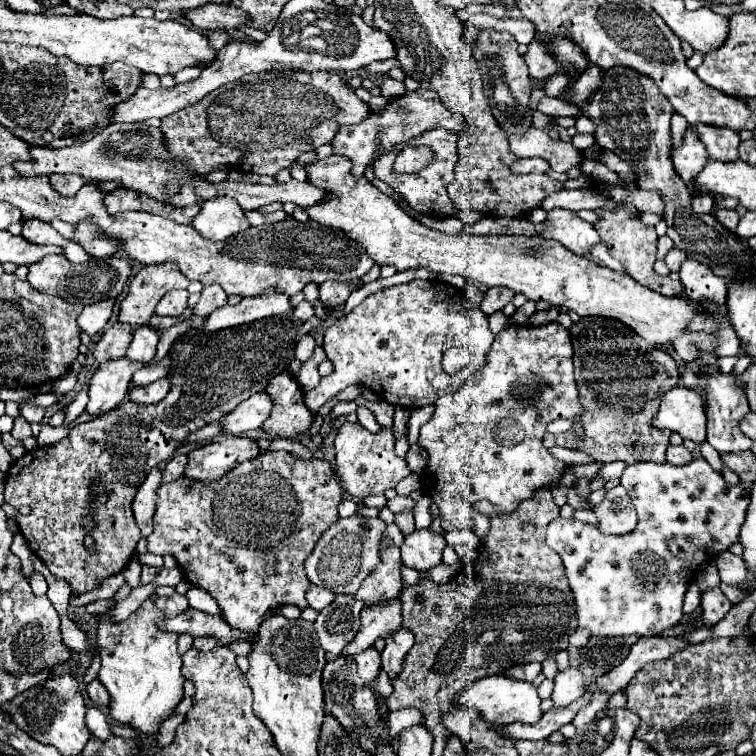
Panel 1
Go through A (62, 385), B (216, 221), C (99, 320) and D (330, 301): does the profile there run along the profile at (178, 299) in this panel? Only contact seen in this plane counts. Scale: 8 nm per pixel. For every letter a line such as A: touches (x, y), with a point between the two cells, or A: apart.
A: apart
B: apart
C: apart
D: apart

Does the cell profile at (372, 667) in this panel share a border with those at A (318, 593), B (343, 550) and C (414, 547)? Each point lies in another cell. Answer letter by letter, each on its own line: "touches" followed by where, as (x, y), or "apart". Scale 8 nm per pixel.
A: apart
B: apart
C: apart

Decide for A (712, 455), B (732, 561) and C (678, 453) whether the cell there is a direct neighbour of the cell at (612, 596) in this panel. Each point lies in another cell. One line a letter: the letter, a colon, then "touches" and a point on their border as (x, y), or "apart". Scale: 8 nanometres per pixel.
A: touches (710, 464)
B: touches (719, 553)
C: touches (678, 466)

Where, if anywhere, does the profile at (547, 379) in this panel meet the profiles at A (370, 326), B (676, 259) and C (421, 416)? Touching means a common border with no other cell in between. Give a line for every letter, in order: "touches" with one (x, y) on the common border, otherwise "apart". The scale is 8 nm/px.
A: touches (468, 373)
B: apart
C: touches (426, 422)

